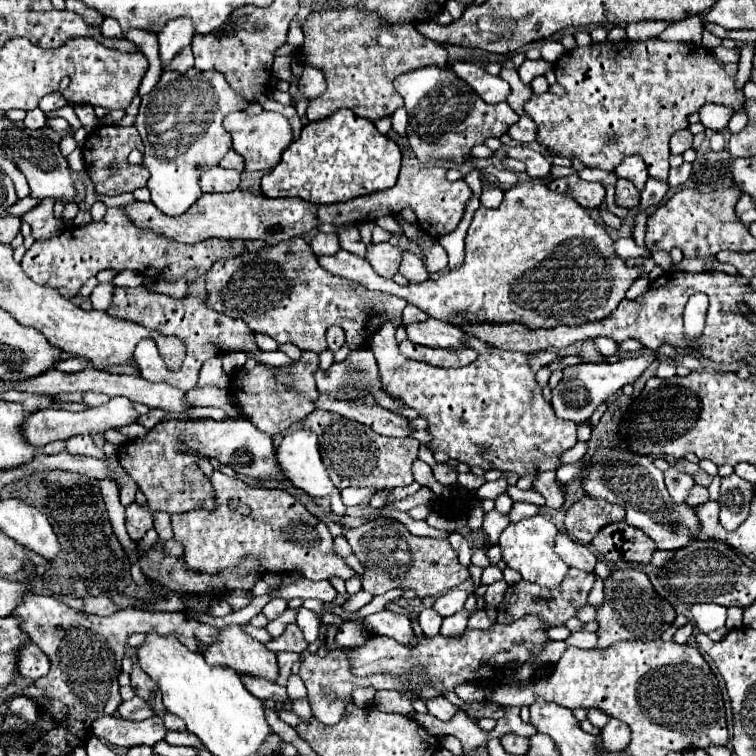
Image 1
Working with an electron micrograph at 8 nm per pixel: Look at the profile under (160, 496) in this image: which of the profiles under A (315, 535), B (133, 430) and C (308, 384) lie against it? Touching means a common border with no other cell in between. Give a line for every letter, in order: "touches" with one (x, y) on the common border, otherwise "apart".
A: touches (203, 509)
B: touches (140, 437)
C: touches (256, 427)

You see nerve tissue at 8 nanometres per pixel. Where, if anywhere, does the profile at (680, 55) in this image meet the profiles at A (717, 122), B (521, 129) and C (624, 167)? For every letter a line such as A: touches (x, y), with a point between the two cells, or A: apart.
A: touches (717, 103)
B: touches (533, 123)
C: touches (638, 156)

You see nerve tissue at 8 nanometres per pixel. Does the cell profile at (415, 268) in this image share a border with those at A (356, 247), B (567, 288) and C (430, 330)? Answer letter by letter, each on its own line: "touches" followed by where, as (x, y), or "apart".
A: apart
B: touches (420, 281)
C: apart

